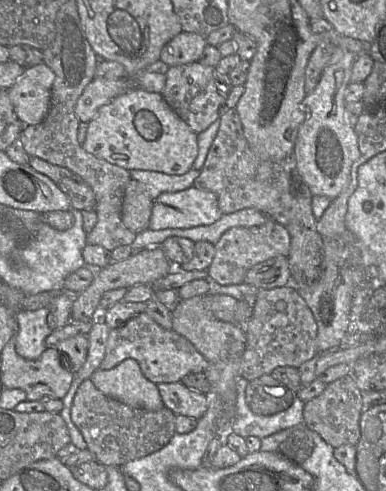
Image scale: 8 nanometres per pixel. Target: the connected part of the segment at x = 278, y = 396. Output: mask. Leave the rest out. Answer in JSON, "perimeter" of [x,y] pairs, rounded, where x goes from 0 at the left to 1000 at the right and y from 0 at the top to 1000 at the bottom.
{"perimeter":[[[681,764],[640,780],[635,815],[668,847],[705,847],[746,833],[767,802],[702,764]]]}

